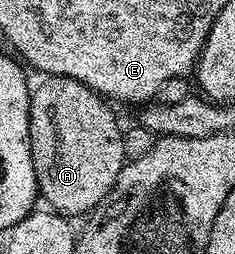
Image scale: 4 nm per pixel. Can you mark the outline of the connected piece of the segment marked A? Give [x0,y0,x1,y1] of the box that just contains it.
[29,76,125,215]

